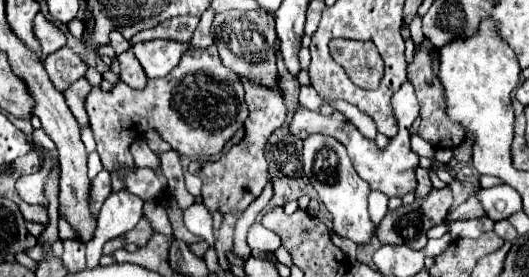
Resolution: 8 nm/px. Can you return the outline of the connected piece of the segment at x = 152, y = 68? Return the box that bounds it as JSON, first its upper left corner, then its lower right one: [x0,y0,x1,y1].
[132,40,190,78]

